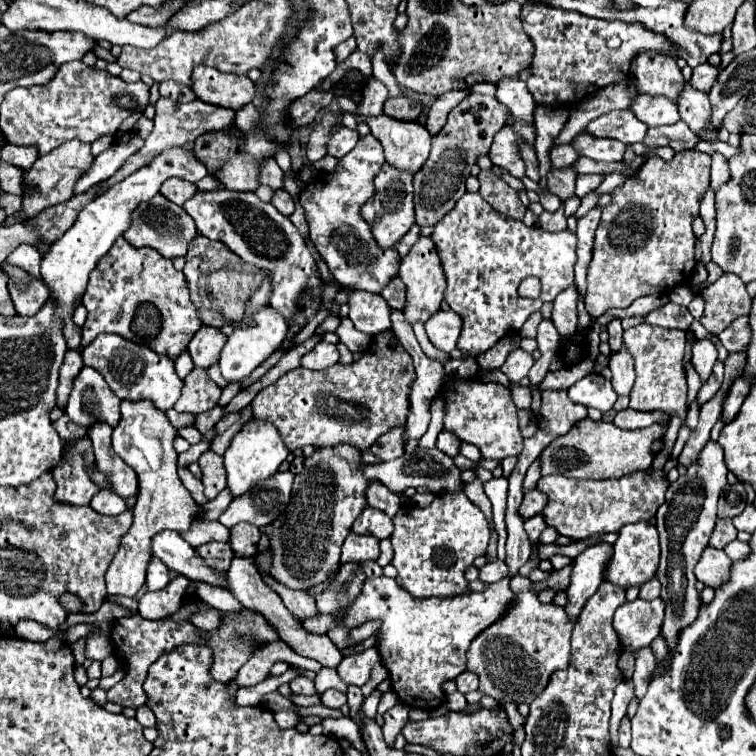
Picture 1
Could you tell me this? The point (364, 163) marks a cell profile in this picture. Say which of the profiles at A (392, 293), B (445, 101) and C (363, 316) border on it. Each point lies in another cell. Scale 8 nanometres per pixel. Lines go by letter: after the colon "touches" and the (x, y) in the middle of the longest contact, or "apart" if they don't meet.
A: touches (387, 283)
B: apart
C: touches (367, 291)

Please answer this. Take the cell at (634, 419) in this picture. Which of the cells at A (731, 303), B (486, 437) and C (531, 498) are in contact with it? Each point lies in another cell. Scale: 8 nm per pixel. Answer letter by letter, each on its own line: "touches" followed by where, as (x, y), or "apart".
A: apart
B: apart
C: apart

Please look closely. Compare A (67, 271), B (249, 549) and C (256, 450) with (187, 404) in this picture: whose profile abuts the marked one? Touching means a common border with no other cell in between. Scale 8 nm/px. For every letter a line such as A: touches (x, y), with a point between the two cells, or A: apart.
A: apart
B: apart
C: apart

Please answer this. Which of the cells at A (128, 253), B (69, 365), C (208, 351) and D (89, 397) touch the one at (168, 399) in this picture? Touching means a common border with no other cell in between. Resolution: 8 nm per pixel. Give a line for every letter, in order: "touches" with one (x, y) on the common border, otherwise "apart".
A: touches (131, 341)
B: touches (81, 357)
C: apart
D: touches (104, 380)

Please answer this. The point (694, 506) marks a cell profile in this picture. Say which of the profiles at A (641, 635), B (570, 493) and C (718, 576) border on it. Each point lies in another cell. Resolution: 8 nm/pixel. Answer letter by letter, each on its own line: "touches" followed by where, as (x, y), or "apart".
A: touches (664, 613)
B: touches (664, 500)
C: touches (697, 562)

